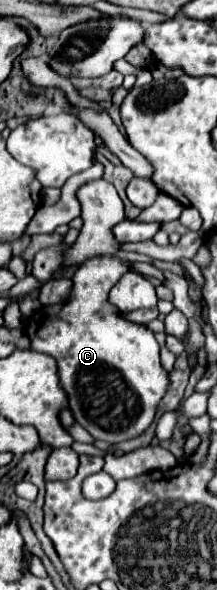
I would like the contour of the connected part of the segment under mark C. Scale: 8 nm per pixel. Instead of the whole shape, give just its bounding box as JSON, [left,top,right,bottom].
[26,257,168,445]

